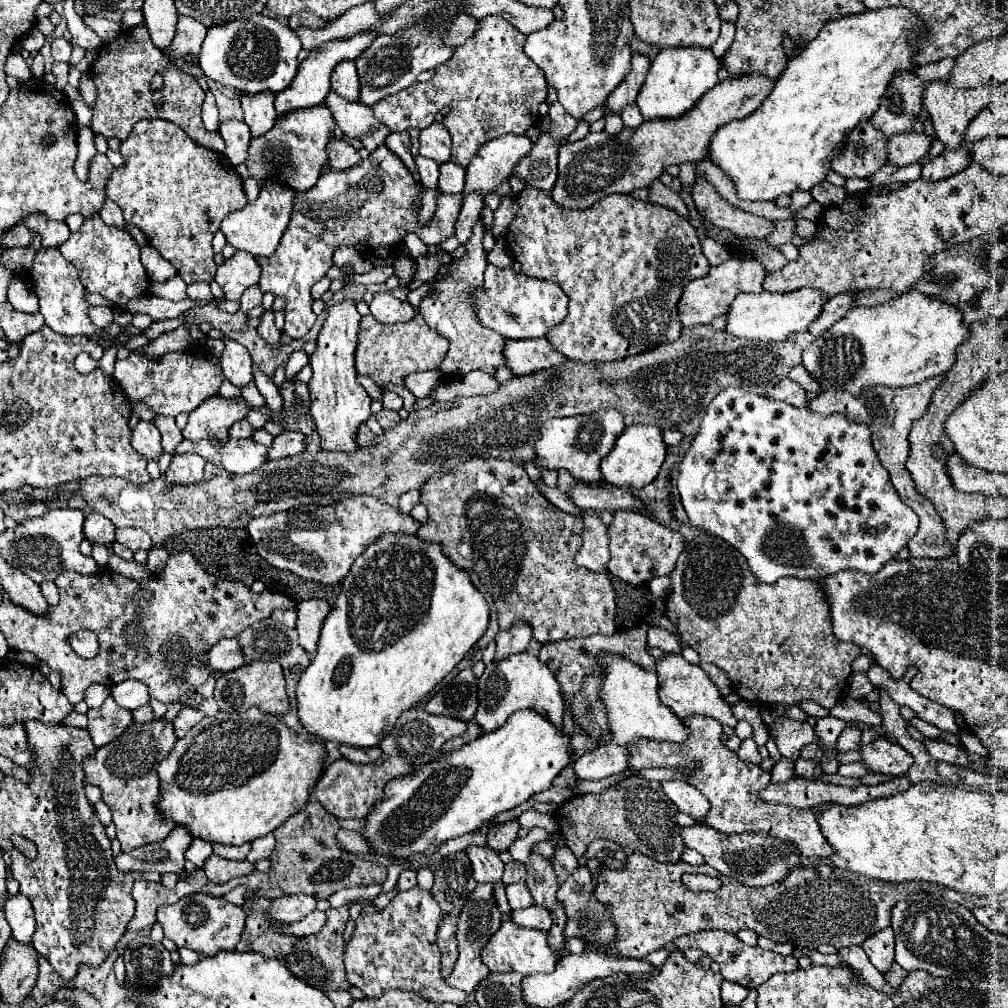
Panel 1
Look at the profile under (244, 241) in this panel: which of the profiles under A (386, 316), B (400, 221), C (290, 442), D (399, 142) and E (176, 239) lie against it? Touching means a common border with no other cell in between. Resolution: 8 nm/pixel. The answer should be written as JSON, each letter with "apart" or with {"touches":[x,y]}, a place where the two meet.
{"A":"apart","B":{"touches":[282,232]},"C":"apart","D":"apart","E":{"touches":[231,212]}}

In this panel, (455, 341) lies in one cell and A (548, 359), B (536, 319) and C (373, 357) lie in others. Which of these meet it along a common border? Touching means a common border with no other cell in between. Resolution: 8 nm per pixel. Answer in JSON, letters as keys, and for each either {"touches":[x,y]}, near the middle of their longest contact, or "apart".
{"A":{"touches":[502,352]},"B":{"touches":[474,308]},"C":{"touches":[437,334]}}

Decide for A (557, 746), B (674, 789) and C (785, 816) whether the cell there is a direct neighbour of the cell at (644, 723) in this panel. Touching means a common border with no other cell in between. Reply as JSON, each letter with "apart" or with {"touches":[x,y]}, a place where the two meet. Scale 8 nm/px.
{"A":"apart","B":"apart","C":{"touches":[664,740]}}

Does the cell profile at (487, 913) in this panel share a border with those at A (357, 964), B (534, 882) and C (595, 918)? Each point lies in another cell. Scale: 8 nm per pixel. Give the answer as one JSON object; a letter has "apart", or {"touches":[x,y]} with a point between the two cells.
{"A":{"touches":[454,987]},"B":"apart","C":"apart"}

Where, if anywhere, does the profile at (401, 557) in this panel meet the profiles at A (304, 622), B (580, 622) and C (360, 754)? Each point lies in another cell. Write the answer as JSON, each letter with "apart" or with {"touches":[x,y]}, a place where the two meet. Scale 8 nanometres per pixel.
{"A":{"touches":[320,631]},"B":{"touches":[443,550]},"C":{"touches":[357,746]}}

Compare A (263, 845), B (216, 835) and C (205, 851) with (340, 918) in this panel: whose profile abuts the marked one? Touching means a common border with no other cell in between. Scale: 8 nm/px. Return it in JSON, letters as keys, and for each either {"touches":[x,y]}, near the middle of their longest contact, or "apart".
{"A":"apart","B":"apart","C":"apart"}

